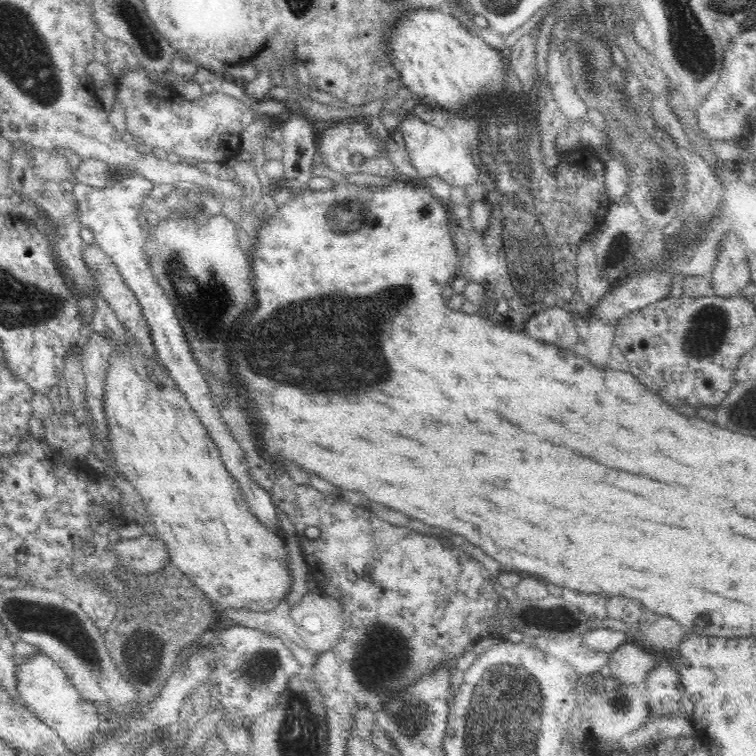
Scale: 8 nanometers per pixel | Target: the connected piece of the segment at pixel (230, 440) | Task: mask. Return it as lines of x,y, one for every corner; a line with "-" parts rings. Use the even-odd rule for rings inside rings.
142,175
115,179
114,182
104,188
96,188
77,182
73,185
73,200
76,206
76,216
82,223
83,230
88,239
96,242
98,246
113,260
118,267
125,283
134,291
136,299
142,307
144,318
150,327
150,334
156,347
156,353
162,359
162,365
167,369
169,375
175,380
177,387
183,392
188,402
202,424
206,427
209,435
216,443
222,456
223,463
229,473
236,478
240,484
240,490
244,492
244,498
248,500
248,507
270,533
278,533
286,529
283,518
278,509
273,504
270,492
266,491
254,477
250,476
248,464
244,462
244,450
240,448
234,436
230,434
228,423
222,417
220,409
216,407
214,399
210,397
210,387
204,379
202,369
193,357
190,345
187,343
186,333
181,322
175,313
174,305
168,300
164,289
157,283
155,273
150,268
149,259
144,255
144,233
146,232
140,221
138,214
142,210
142,204
148,196
160,193
157,185

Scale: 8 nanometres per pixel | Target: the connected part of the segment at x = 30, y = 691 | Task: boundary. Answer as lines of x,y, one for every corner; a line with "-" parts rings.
32,651
22,652
16,674
16,688
24,704
46,726
58,733
68,751
84,752
95,747
94,736
99,728
97,706
80,696
64,669
49,656

